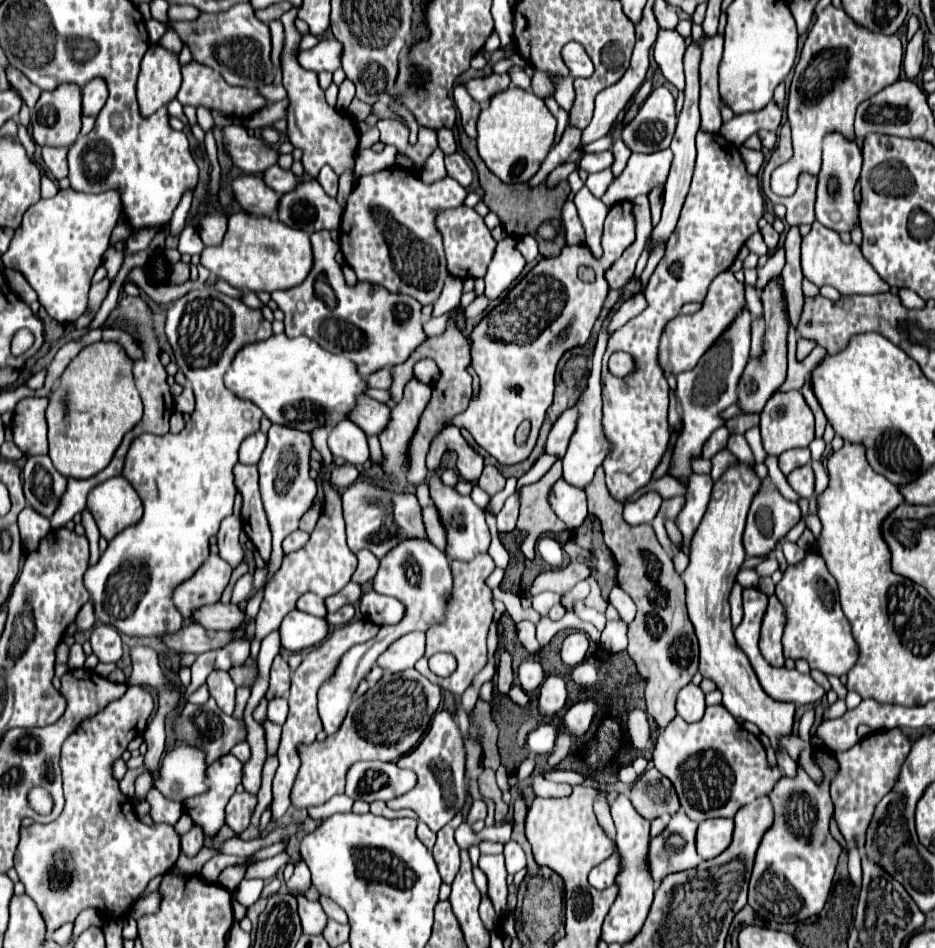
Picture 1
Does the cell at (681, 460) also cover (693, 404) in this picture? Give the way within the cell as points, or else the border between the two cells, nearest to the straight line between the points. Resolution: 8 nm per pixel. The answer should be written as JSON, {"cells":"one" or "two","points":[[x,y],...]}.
{"cells":"one","points":[[690,427]]}

